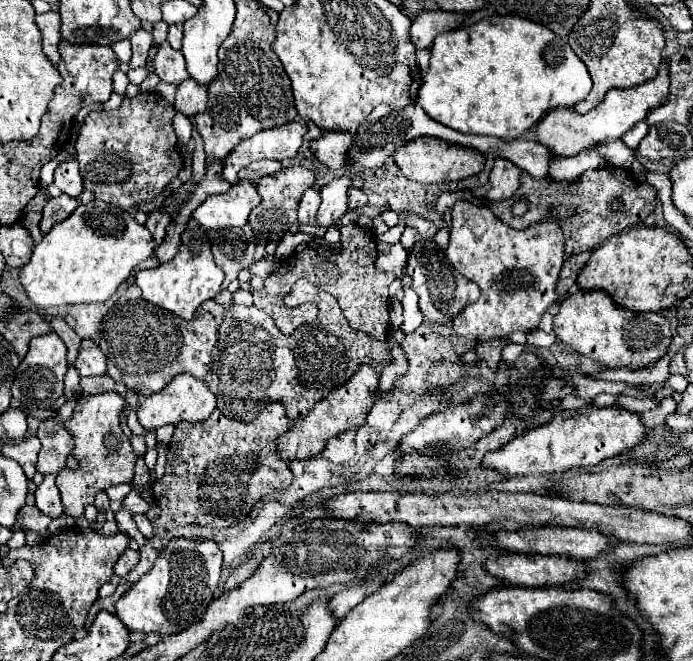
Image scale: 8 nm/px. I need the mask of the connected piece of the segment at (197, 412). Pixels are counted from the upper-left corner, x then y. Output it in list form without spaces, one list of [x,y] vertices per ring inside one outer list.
[[[179,374],[175,378],[175,382],[169,382],[159,394],[153,394],[153,396],[147,396],[141,400],[141,404],[137,408],[137,418],[145,430],[157,430],[159,426],[177,424],[183,420],[203,422],[211,416],[213,410],[215,410],[215,396],[207,388],[207,384],[197,378],[191,378],[189,374]]]

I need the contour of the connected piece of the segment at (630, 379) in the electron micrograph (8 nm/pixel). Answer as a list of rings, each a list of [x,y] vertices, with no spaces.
[[[667,350],[663,358],[659,358],[655,364],[639,368],[639,370],[627,370],[627,368],[617,368],[617,370],[603,370],[595,372],[593,378],[609,380],[609,382],[625,382],[625,384],[663,384],[669,378],[669,362],[671,354],[675,350]]]

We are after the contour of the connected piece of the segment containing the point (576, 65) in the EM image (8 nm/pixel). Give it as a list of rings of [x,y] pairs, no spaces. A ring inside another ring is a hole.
[[[496,15],[435,38],[417,104],[453,130],[515,140],[549,110],[575,106],[589,90],[591,76],[563,38],[537,22]]]

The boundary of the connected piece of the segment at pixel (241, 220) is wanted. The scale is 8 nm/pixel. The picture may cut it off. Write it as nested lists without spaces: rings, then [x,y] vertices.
[[[239,180],[225,194],[207,196],[207,200],[193,212],[193,218],[203,228],[231,228],[245,226],[249,212],[261,202],[251,180]]]

